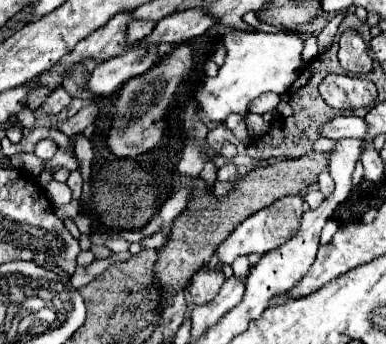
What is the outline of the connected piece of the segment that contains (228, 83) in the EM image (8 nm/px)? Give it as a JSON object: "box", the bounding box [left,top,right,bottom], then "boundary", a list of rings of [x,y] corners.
{"box":[195,31,303,123],"boundary":[[[229,31],[221,35],[223,45],[227,49],[227,57],[217,77],[205,79],[205,85],[197,91],[195,99],[205,113],[207,119],[215,123],[223,123],[229,115],[241,115],[243,119],[249,115],[247,107],[261,93],[273,91],[283,93],[295,81],[295,73],[301,69],[301,49],[303,41],[297,35],[285,33],[245,33],[245,31]]]}

